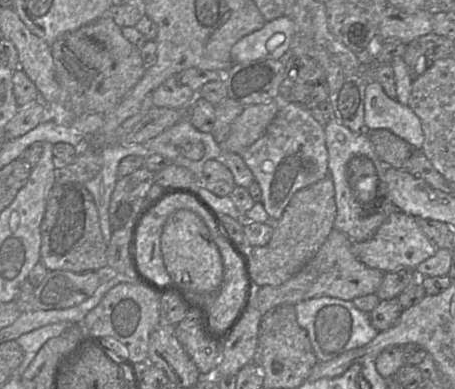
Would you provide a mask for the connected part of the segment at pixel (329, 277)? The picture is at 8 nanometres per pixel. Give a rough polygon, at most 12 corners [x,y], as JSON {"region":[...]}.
{"region":[[333,229],[279,286],[255,287],[263,315],[319,297],[376,294],[384,274],[360,262]]}

